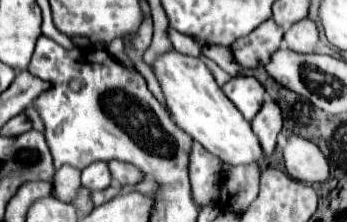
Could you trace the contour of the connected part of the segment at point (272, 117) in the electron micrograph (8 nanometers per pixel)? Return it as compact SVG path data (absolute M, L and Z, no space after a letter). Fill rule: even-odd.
M267 100L261 110L257 112L257 116L251 120L251 128L255 132L255 136L259 138L259 144L261 144L261 150L263 150L263 156L271 156L273 150L275 150L275 140L277 140L277 134L283 126L283 118L281 118L281 108L273 102L273 100Z

